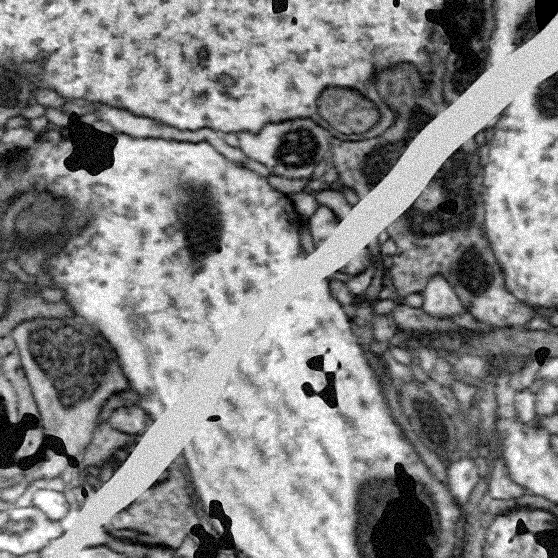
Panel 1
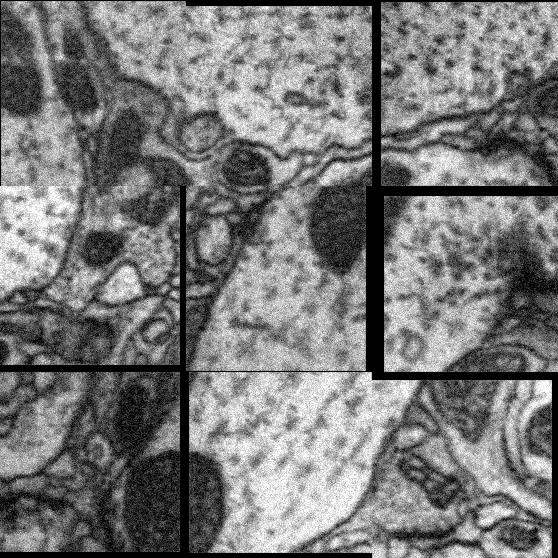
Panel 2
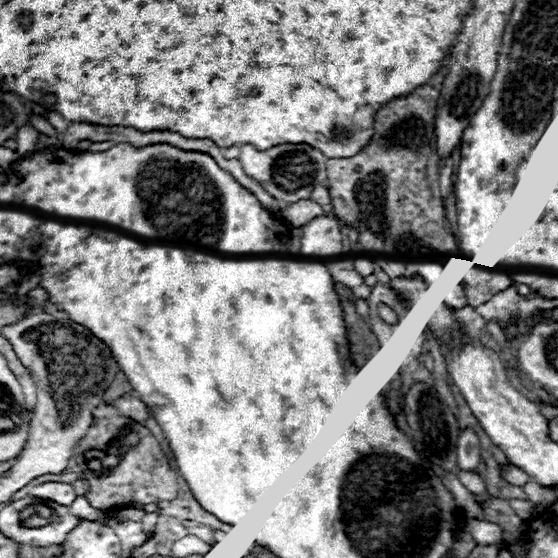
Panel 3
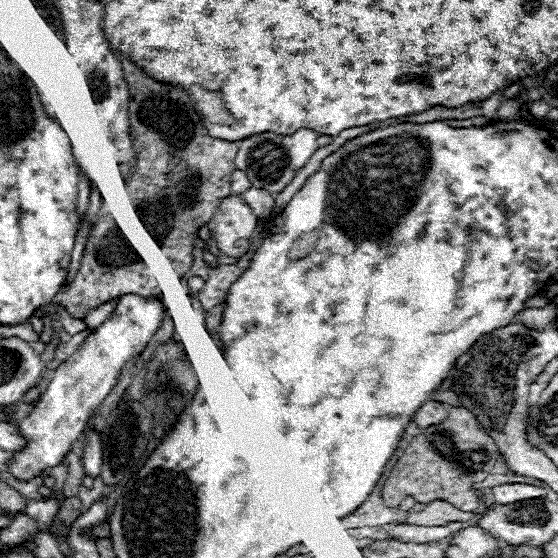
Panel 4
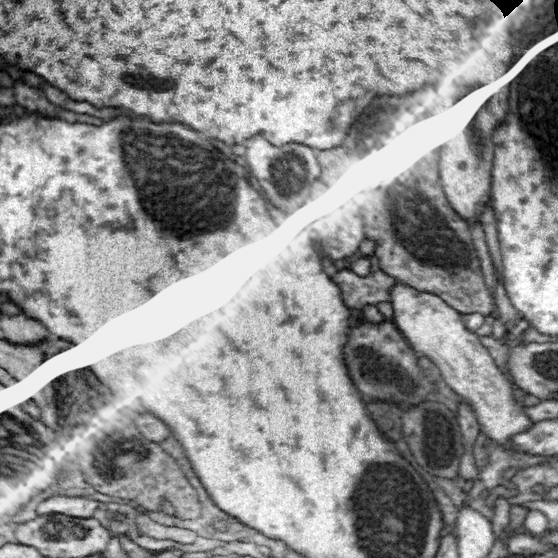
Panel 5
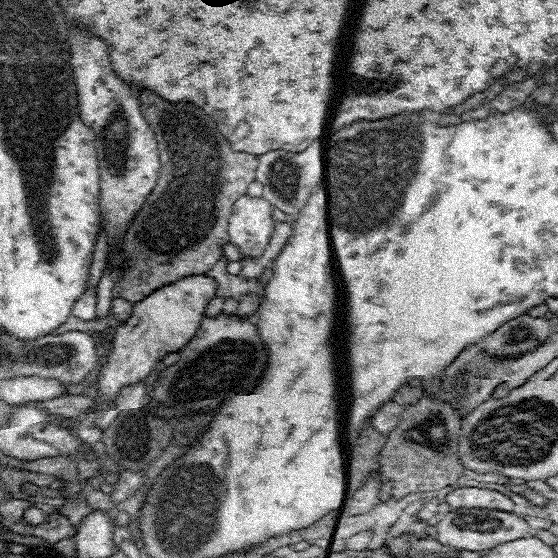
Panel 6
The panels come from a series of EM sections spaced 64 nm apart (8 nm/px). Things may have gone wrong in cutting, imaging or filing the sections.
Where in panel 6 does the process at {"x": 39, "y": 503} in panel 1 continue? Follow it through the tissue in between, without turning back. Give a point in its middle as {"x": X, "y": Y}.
{"x": 483, "y": 499}

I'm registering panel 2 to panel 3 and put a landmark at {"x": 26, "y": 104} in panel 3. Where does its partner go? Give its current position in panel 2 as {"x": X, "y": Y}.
{"x": 532, "y": 91}

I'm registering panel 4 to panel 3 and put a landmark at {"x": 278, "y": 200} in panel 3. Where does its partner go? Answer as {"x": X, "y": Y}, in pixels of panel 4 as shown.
{"x": 277, "y": 187}

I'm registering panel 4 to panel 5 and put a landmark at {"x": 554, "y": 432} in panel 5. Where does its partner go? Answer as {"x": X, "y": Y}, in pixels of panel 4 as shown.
{"x": 9, "y": 432}

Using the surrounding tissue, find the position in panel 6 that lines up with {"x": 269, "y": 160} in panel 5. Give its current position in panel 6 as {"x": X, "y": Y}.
{"x": 301, "y": 162}

